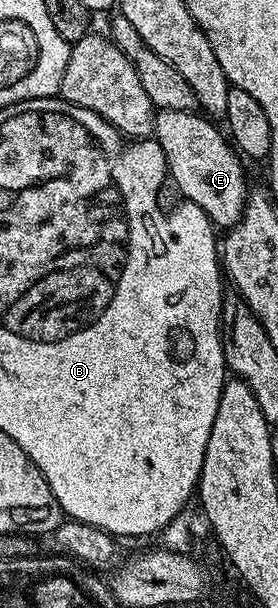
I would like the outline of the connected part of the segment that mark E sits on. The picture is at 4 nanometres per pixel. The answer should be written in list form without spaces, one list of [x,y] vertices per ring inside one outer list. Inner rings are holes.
[[[161,110],[154,117],[153,139],[158,141],[160,150],[164,150],[166,171],[172,184],[174,180],[175,186],[186,195],[183,197],[189,203],[200,206],[200,210],[204,210],[204,214],[208,214],[210,221],[219,229],[228,230],[241,218],[246,205],[248,187],[246,188],[245,166],[247,167],[247,165],[233,143],[224,135],[223,129],[221,127],[218,129],[214,124],[217,123],[213,119],[207,118],[197,111]]]

